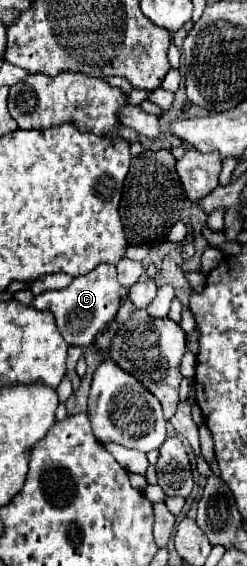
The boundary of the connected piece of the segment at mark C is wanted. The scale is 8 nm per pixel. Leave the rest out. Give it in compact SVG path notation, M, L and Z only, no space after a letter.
M99 264L93 272L85 276L77 276L67 288L63 290L45 290L39 296L35 296L33 306L37 310L49 310L55 320L57 328L63 334L65 342L71 346L89 346L95 338L95 334L115 318L119 310L119 282L115 266L111 264Z

